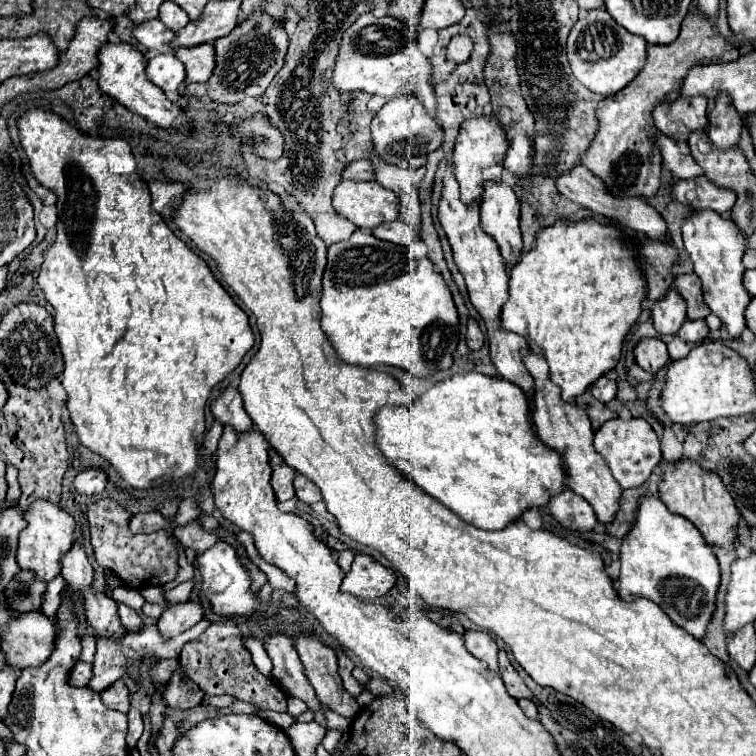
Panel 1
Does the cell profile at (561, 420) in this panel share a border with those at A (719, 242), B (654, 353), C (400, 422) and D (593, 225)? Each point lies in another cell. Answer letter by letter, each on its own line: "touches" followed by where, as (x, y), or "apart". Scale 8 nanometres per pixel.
A: apart
B: apart
C: touches (548, 447)
D: touches (549, 376)

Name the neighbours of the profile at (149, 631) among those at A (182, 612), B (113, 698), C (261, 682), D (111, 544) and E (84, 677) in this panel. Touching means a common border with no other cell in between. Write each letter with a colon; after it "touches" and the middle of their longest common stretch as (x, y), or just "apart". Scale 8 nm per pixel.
A: touches (178, 634)
B: touches (110, 685)
C: touches (192, 638)
D: apart
E: touches (92, 674)

